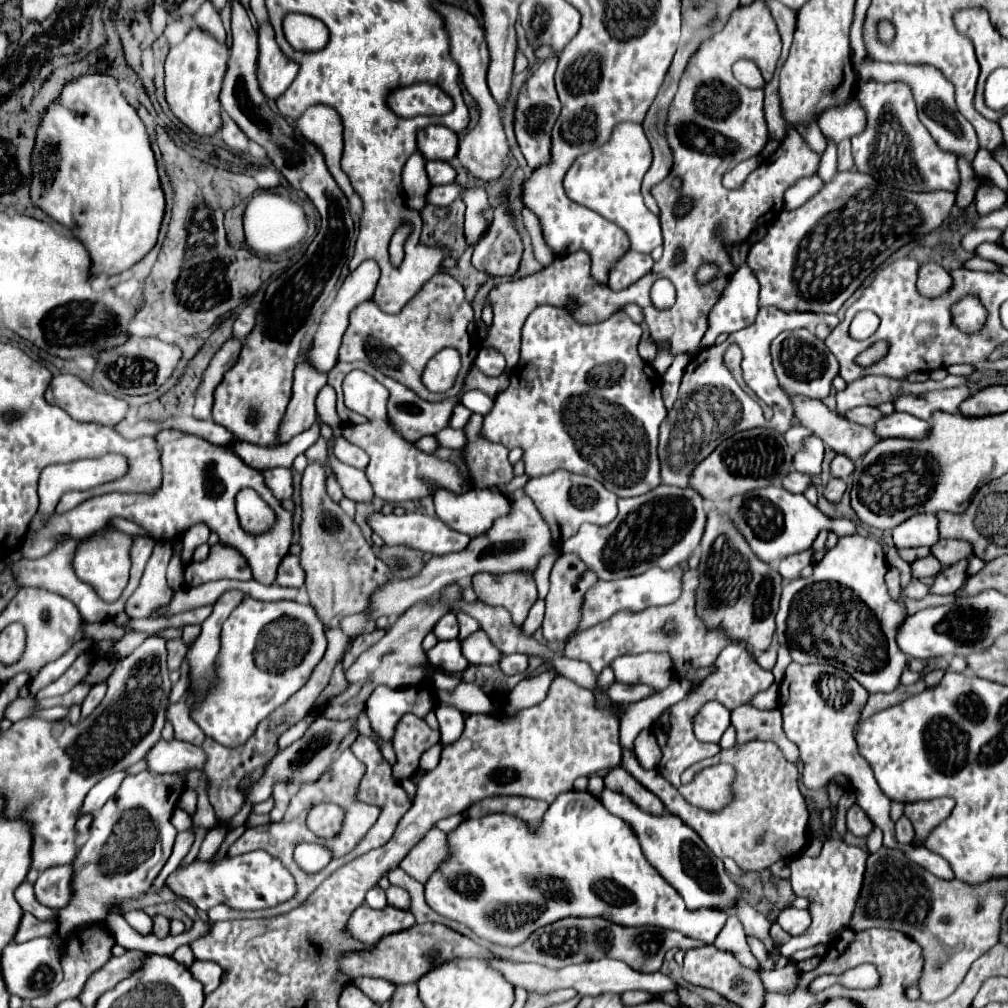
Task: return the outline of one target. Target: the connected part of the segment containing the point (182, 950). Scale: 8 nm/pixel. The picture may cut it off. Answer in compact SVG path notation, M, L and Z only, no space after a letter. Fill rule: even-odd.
M184 945L184 947L178 947L176 949L176 953L172 955L176 961L180 961L180 965L184 965L184 967L190 967L192 963L194 963L194 955L192 955L192 951L190 951L190 947L188 945Z

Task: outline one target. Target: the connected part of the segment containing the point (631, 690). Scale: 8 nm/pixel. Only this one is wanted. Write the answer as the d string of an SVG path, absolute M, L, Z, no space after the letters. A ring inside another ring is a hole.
M614 681L604 693L606 693L614 703L630 705L630 703L634 703L634 701L640 701L640 699L648 697L650 693L654 693L654 689L648 687L648 685L624 685L624 683Z

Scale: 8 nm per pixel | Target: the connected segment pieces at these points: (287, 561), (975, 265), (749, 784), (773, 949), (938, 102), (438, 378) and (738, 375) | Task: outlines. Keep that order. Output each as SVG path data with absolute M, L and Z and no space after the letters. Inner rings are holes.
M294 555L284 557L278 569L278 585L282 587L304 587L304 571L300 569L300 559Z
M970 259L966 265L966 269L978 269L978 271L1000 271L1000 265L988 259Z
M752 741L740 749L738 747L722 749L718 755L688 767L682 775L682 783L692 781L694 773L716 763L730 763L736 767L738 771L734 783L736 801L724 807L724 811L708 813L684 801L678 789L670 785L656 769L648 771L640 767L634 753L624 751L622 755L622 767L628 769L656 797L660 797L660 801L670 813L684 819L714 851L716 857L720 859L732 857L742 871L760 873L764 869L770 869L770 865L774 865L776 859L794 859L796 855L800 855L808 845L808 813L798 789L798 779L800 779L798 767L784 759L780 747L768 741ZM760 837L764 837L764 843L758 843Z
M736 901L736 915L738 915L738 919L740 919L740 923L744 925L744 929L746 929L746 935L756 935L758 939L762 939L764 943L766 943L766 951L770 953L770 955L778 955L780 953L780 949L778 949L778 945L772 941L772 937L770 937L770 921L764 917L764 915L760 915L754 907L750 907L746 901Z
M864 59L854 67L858 81L864 79L876 79L876 81L906 81L912 91L914 99L918 103L918 117L934 137L934 141L940 145L940 149L954 153L956 157L966 159L968 163L974 163L974 157L980 149L976 129L972 129L972 123L966 121L966 117L956 109L954 103L954 85L936 69L930 65L888 65L888 63L876 63Z
M446 347L428 361L422 381L430 391L444 393L454 385L458 371L460 371L460 353L452 347Z
M730 345L730 347L728 347L728 351L726 351L726 365L728 365L728 369L732 371L734 379L736 379L738 383L746 385L746 383L742 381L742 369L740 369L740 361L742 361L742 351L740 351L740 347L738 347L738 345Z

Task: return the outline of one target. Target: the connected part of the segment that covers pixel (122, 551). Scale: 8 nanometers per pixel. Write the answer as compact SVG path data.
M108 525L104 533L100 535L92 535L86 537L78 543L74 559L72 559L72 567L76 571L76 575L90 583L96 593L104 599L104 601L116 601L122 593L122 589L128 583L128 571L130 571L130 547L132 547L132 539L130 535L122 533L120 529L116 529L114 525Z

